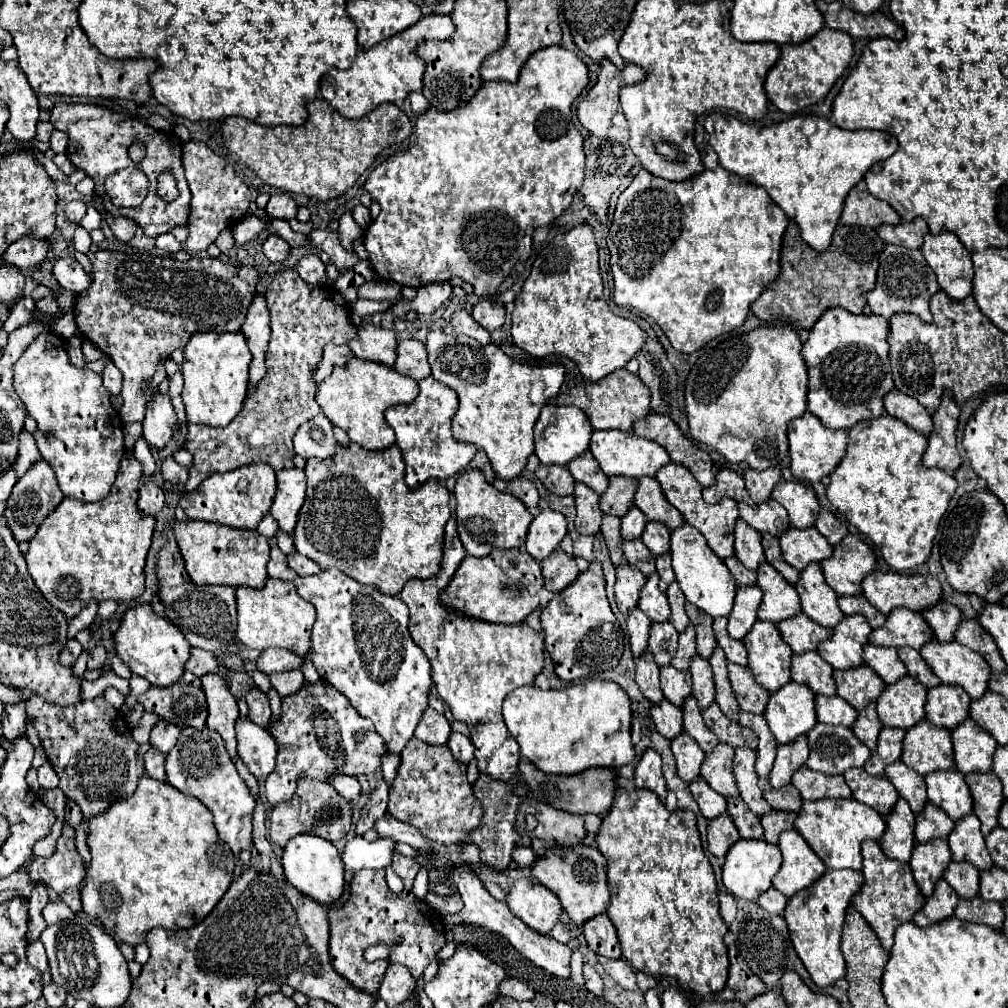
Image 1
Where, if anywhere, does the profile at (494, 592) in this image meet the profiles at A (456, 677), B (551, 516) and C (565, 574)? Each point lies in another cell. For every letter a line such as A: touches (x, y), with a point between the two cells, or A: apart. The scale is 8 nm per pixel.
A: touches (466, 615)
B: touches (531, 554)
C: touches (542, 573)

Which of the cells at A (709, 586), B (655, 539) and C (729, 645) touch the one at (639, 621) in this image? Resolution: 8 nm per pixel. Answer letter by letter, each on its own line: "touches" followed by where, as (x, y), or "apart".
A: apart
B: apart
C: apart

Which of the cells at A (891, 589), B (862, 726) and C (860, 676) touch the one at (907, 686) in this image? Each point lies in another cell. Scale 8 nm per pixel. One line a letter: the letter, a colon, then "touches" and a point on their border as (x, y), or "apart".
A: apart
B: touches (877, 714)
C: touches (881, 692)

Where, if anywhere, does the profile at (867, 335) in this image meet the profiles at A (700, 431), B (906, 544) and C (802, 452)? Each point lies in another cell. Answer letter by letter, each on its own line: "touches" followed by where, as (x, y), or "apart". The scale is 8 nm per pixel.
A: touches (808, 376)
B: touches (865, 420)
C: touches (823, 424)

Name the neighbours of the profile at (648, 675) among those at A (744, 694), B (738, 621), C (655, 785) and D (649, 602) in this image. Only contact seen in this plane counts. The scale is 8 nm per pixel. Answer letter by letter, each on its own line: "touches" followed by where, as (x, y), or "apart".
A: apart
B: apart
C: apart
D: apart

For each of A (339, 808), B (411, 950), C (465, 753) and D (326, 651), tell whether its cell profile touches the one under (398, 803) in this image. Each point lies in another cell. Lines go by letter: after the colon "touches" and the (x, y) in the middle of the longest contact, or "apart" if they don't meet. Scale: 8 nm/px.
A: apart
B: apart
C: touches (454, 757)
D: touches (405, 745)

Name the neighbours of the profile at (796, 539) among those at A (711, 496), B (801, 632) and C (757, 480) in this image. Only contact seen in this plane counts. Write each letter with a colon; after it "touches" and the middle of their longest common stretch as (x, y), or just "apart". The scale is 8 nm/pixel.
A: apart
B: apart
C: apart

